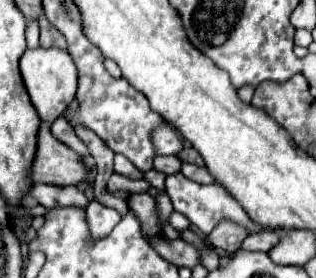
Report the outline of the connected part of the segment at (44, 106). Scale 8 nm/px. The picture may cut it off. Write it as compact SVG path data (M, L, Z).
M35 19L27 21L27 51L21 57L21 75L29 97L45 125L51 125L55 117L65 113L67 105L75 99L77 93L77 69L71 55L63 49L41 49L39 45L39 23Z

